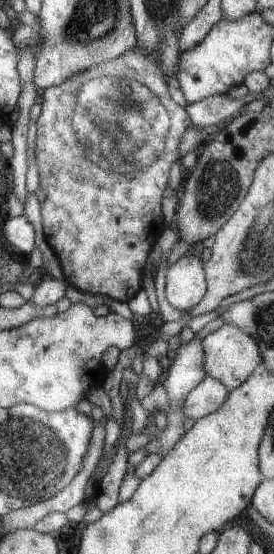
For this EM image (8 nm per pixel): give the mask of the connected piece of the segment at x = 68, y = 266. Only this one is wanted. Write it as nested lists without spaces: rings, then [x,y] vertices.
[[[136,45],[126,51],[126,53],[118,55],[115,59],[110,59],[110,61],[105,63],[98,63],[98,65],[72,75],[64,83],[48,87],[44,91],[42,113],[40,113],[40,117],[36,121],[37,147],[35,158],[38,169],[40,169],[40,187],[46,195],[46,201],[41,204],[45,241],[52,249],[60,269],[64,271],[64,280],[67,284],[84,293],[91,293],[92,295],[102,294],[118,302],[128,302],[143,287],[143,275],[148,255],[166,228],[162,214],[162,200],[170,179],[170,171],[172,165],[180,160],[179,147],[180,143],[182,143],[182,135],[193,126],[190,115],[172,100],[164,78],[164,71],[160,69],[158,63],[160,61],[156,57],[156,51],[146,51],[140,45]]]

